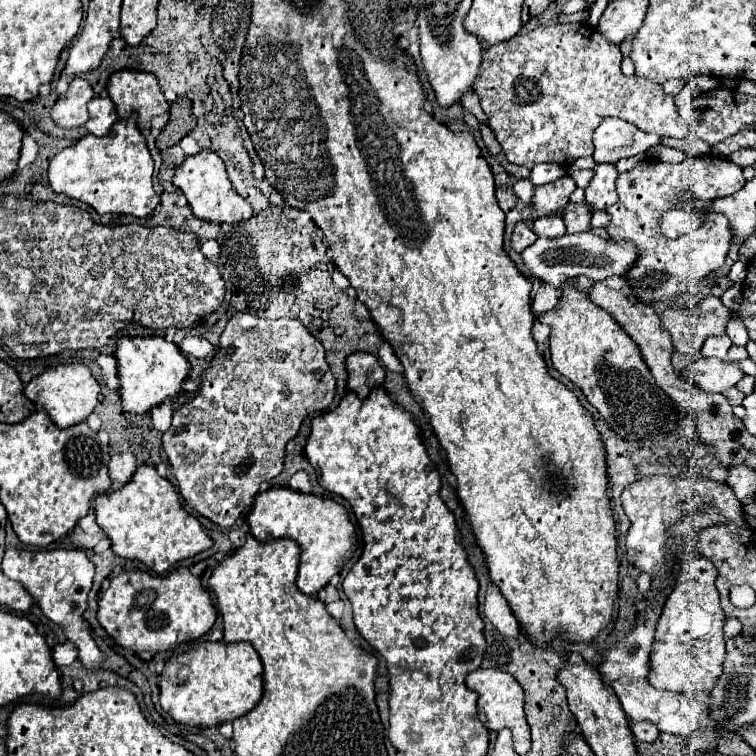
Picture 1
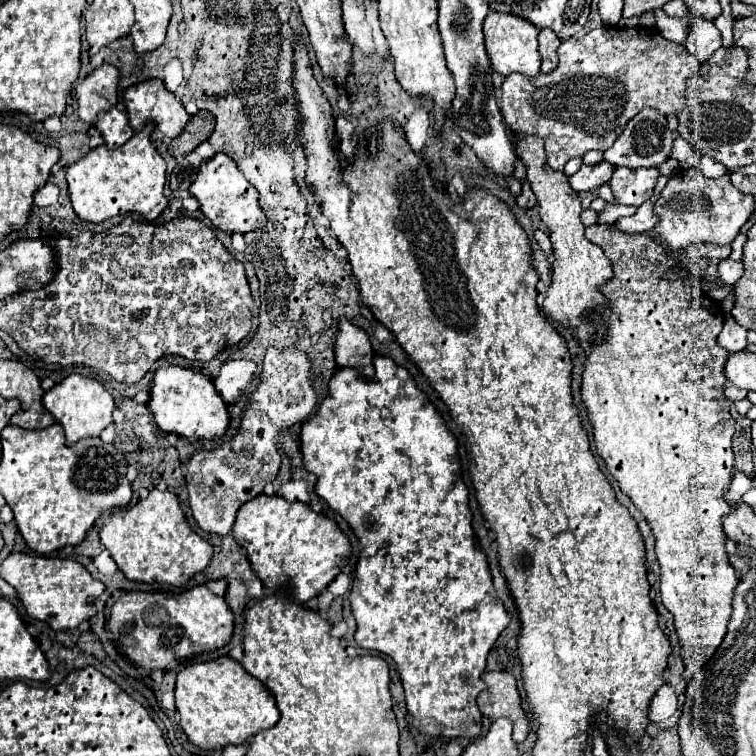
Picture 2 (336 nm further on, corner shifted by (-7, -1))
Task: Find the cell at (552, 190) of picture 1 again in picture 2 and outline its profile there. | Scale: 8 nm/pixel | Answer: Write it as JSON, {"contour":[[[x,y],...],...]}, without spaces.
{"contour":[[[602,161],[594,167],[588,167],[588,165],[582,165],[572,177],[570,177],[570,185],[576,193],[582,193],[582,191],[594,191],[598,189],[600,185],[608,183],[610,177],[612,177],[612,165],[608,161]]]}

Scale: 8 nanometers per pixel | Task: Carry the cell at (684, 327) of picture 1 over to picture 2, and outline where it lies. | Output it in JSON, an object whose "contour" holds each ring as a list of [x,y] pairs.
{"contour":[[[590,225],[586,227],[586,237],[600,245],[604,249],[604,255],[612,261],[612,269],[614,269],[614,279],[602,287],[606,299],[610,301],[612,307],[612,315],[610,315],[610,327],[608,327],[608,337],[604,343],[600,343],[598,347],[592,347],[592,353],[586,359],[584,365],[584,375],[582,375],[582,403],[586,405],[588,411],[588,419],[592,423],[594,429],[594,441],[596,441],[596,451],[598,455],[606,461],[606,467],[610,471],[610,475],[618,481],[620,489],[624,495],[628,495],[632,499],[632,503],[642,511],[642,515],[646,517],[648,525],[654,531],[656,537],[656,557],[660,563],[660,597],[666,609],[670,609],[670,613],[674,615],[674,625],[676,625],[676,633],[682,645],[682,653],[684,653],[684,661],[686,661],[686,671],[684,677],[692,679],[692,675],[702,667],[704,659],[710,657],[722,643],[724,635],[726,635],[726,627],[730,621],[730,611],[732,611],[732,595],[734,595],[734,587],[740,583],[740,577],[736,575],[734,567],[728,561],[728,553],[724,549],[726,543],[726,535],[722,531],[722,519],[730,513],[730,505],[726,503],[724,495],[728,491],[728,483],[732,479],[732,465],[734,465],[734,453],[732,453],[732,433],[734,433],[734,419],[730,415],[730,407],[726,403],[724,397],[724,363],[728,357],[728,351],[724,351],[722,347],[718,347],[716,337],[722,331],[724,325],[724,311],[722,305],[714,299],[710,299],[702,289],[686,283],[688,277],[682,275],[682,279],[676,281],[666,281],[660,273],[660,269],[664,267],[674,267],[674,259],[666,255],[664,245],[648,235],[642,233],[622,233],[618,231],[614,225]]]}

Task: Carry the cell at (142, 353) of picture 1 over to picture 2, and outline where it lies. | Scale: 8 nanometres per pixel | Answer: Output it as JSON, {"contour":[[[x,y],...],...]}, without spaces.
{"contour":[[[164,363],[154,373],[150,383],[150,401],[148,409],[152,411],[158,427],[166,433],[176,433],[186,437],[188,441],[196,439],[214,439],[224,435],[228,429],[230,417],[226,403],[216,393],[212,379],[200,371],[178,367],[174,363]]]}

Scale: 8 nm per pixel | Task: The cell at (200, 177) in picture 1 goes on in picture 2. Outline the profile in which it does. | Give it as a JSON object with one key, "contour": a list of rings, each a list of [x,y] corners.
{"contour":[[[216,153],[212,159],[200,165],[194,183],[190,185],[190,193],[198,199],[204,217],[210,219],[212,225],[220,231],[248,233],[258,227],[264,227],[266,223],[266,215],[258,205],[258,191],[226,153]]]}

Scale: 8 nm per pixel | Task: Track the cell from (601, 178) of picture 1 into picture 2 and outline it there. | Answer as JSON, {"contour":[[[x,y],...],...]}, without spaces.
{"contour":[[[616,167],[608,185],[618,205],[640,207],[644,201],[652,197],[652,189],[656,185],[658,175],[660,171],[656,167],[650,167],[650,169]]]}

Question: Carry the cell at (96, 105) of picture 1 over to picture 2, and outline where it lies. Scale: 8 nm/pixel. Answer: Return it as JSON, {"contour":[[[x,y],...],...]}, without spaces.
{"contour":[[[112,107],[110,111],[98,113],[96,129],[100,131],[100,135],[104,137],[104,141],[110,149],[124,145],[134,135],[134,129],[128,123],[126,111],[120,111],[116,107]]]}

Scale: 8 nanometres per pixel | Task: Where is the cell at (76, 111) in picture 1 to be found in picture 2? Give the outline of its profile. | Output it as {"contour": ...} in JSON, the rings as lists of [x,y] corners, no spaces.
{"contour":[[[102,65],[96,71],[92,71],[76,87],[80,119],[94,125],[96,115],[100,111],[108,111],[112,105],[116,105],[118,101],[116,89],[118,89],[118,69],[114,65]]]}

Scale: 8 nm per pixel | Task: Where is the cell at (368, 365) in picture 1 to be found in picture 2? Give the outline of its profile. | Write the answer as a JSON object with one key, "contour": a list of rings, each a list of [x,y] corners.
{"contour":[[[342,317],[340,321],[334,353],[336,353],[336,363],[340,367],[352,367],[366,379],[374,377],[374,365],[372,365],[374,349],[370,345],[370,337],[360,327],[352,325],[346,317]]]}

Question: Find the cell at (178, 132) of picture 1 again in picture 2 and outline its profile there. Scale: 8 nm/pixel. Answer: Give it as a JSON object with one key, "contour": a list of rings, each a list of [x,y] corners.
{"contour":[[[198,111],[196,115],[190,117],[188,125],[184,127],[182,135],[178,135],[176,139],[172,139],[168,151],[170,155],[178,157],[178,155],[186,155],[192,149],[196,149],[202,141],[206,141],[210,137],[210,133],[214,131],[214,123],[212,123],[212,115]]]}

